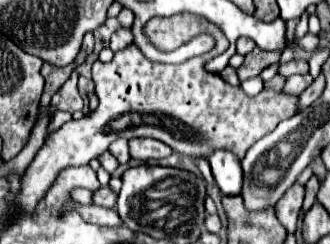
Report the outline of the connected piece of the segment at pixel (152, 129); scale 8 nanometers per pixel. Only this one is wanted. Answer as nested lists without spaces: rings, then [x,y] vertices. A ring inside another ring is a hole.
[[[130,44],[118,50],[112,62],[104,64],[96,60],[92,64],[92,80],[100,98],[98,108],[84,114],[80,120],[66,122],[52,138],[46,138],[46,144],[28,166],[28,174],[24,174],[24,194],[20,194],[20,202],[24,202],[28,210],[34,210],[40,194],[44,194],[52,178],[56,178],[64,166],[88,164],[92,158],[106,152],[118,136],[126,140],[156,138],[174,152],[192,158],[206,158],[216,148],[230,150],[242,158],[256,140],[296,114],[296,98],[288,94],[262,90],[258,96],[250,98],[240,86],[234,88],[218,74],[206,72],[204,64],[210,58],[210,54],[202,54],[182,64],[160,64],[148,60],[136,44]]]

